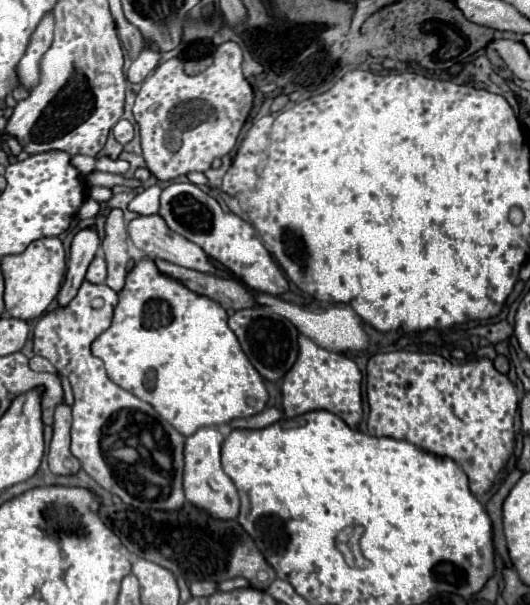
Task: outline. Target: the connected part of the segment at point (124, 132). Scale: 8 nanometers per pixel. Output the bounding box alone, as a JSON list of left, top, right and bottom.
[113,120,133,144]

